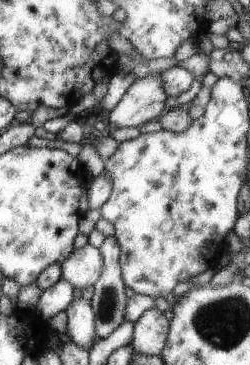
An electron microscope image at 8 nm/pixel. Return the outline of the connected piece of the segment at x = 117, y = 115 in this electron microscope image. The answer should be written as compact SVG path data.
M149 74L134 79L118 104L108 111L111 127L140 127L143 123L156 120L166 110L161 76Z

